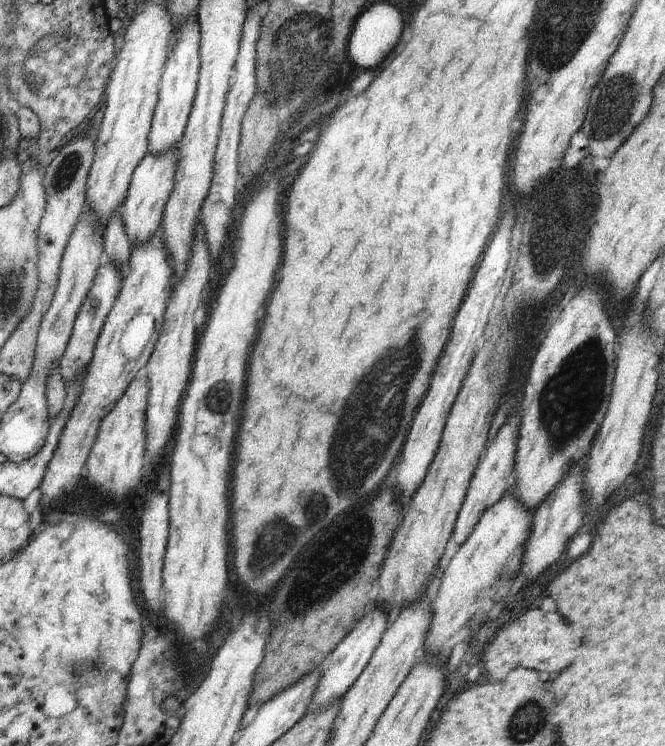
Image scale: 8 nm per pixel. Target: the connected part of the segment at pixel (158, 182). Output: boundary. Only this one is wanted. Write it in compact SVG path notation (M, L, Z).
M175 148L160 154L146 153L146 156L136 166L123 205L121 206L122 226L133 246L140 246L159 235L166 201L174 188L176 176L177 151Z

